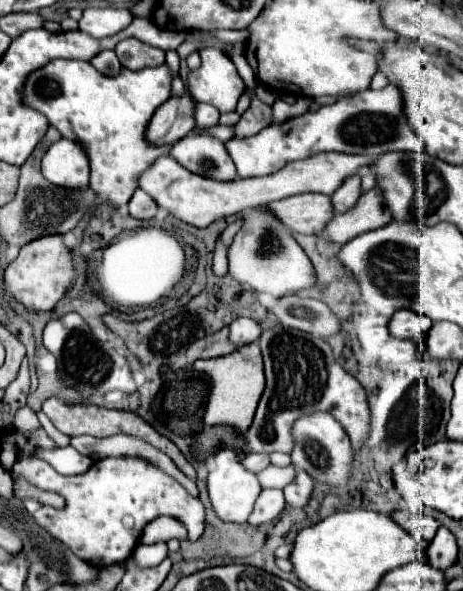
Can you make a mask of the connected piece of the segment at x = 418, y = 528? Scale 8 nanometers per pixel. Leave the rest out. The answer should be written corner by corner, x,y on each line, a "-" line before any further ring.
394,511
392,519
406,527
406,531
410,531
414,537
422,537
426,541
430,541
436,535
436,529
440,527
440,521
436,521
430,515
410,515
408,511

